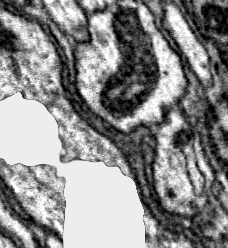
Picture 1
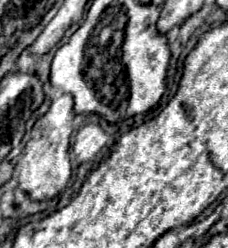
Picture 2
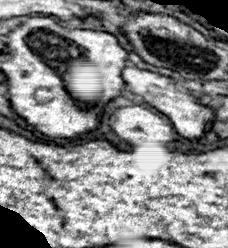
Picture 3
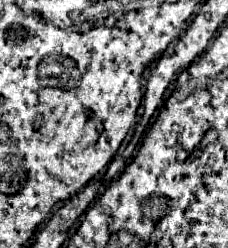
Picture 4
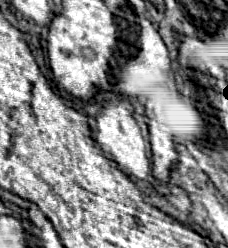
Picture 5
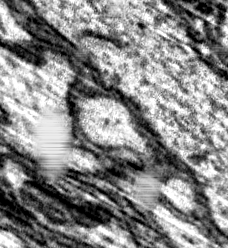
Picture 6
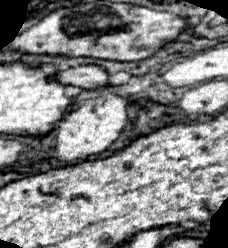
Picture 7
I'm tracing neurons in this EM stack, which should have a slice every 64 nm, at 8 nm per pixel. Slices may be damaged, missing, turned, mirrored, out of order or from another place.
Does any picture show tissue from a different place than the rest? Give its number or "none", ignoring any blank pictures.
4

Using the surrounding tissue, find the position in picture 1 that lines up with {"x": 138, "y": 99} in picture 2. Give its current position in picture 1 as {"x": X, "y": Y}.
{"x": 92, "y": 96}

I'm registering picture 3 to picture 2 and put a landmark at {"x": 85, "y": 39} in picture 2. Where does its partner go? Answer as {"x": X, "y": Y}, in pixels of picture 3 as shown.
{"x": 81, "y": 41}

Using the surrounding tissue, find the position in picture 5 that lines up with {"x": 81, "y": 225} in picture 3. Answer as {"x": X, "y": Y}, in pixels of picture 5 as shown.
{"x": 18, "y": 170}

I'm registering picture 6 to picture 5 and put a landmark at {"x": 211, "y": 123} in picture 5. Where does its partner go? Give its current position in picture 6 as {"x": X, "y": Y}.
{"x": 99, "y": 220}

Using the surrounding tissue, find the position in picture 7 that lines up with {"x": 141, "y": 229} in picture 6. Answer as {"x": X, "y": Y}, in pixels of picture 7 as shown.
{"x": 190, "y": 46}

